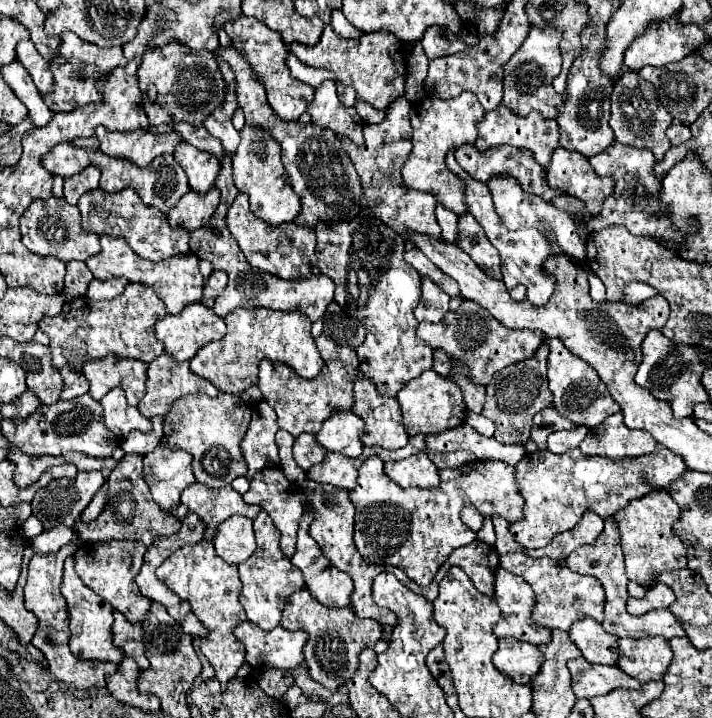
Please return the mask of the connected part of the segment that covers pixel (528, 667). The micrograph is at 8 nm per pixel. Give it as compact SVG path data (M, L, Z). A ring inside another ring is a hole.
M507 638L499 640L499 650L493 654L493 664L499 672L517 684L531 686L535 672L539 672L543 664L543 654L533 644Z

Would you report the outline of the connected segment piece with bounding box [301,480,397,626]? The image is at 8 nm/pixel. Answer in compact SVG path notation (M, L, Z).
M305 480L303 482L303 504L305 508L313 514L313 522L309 526L309 534L315 538L315 542L319 544L319 548L323 550L323 554L333 562L333 566L337 566L339 570L347 572L353 582L355 582L355 590L351 594L353 600L353 610L359 618L373 618L383 626L395 626L397 624L397 614L389 612L387 608L379 608L373 598L371 598L371 580L381 574L381 572L391 572L391 566L379 566L379 564L367 564L355 542L353 542L353 516L355 516L355 508L349 500L349 490L339 488L339 486L323 486L321 482L313 482L313 480Z

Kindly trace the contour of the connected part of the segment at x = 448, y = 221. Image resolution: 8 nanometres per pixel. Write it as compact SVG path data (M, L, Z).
M441 204L437 206L435 214L437 214L437 222L441 226L441 236L445 240L449 240L449 242L459 240L459 218L457 218L457 214L455 212L449 212Z

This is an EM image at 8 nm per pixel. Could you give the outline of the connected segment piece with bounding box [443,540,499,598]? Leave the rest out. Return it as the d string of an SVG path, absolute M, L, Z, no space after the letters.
M475 540L463 548L457 548L449 556L443 570L449 572L451 564L463 568L481 594L495 598L495 572L499 568L499 554L495 552L495 546Z

